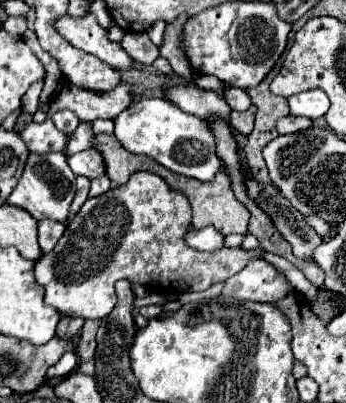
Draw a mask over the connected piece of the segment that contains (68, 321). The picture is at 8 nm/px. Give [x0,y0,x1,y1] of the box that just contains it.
[57,318,83,340]

